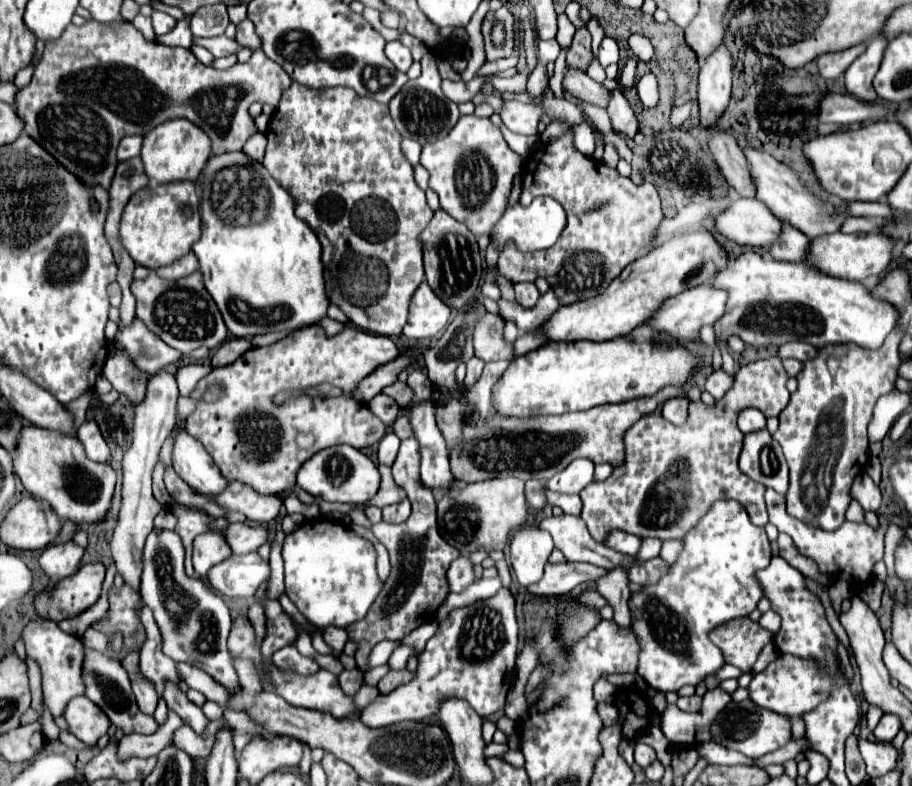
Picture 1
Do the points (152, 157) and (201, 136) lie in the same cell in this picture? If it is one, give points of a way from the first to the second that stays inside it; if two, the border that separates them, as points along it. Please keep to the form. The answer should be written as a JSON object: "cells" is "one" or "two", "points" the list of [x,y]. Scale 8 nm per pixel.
{"cells":"one","points":[[161,154],[175,158]]}

